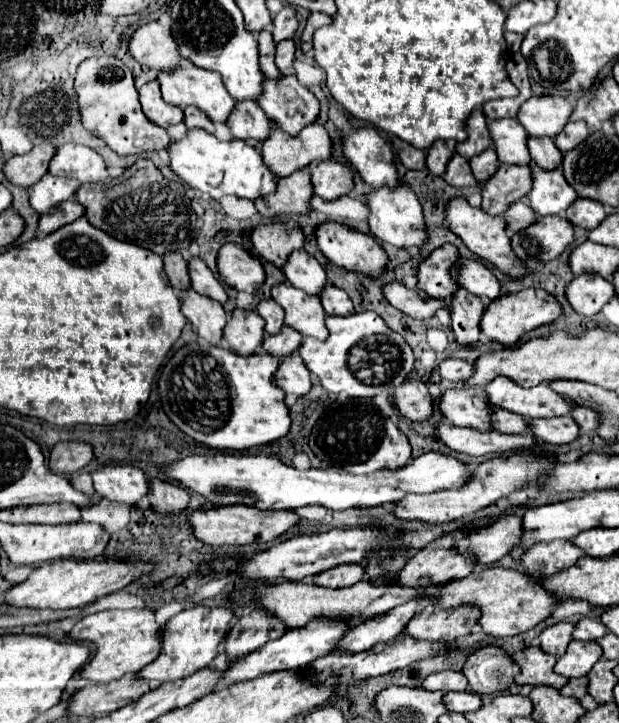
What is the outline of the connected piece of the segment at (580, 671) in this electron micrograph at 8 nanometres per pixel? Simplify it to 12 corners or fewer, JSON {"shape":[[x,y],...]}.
{"shape":[[572,640],[554,670],[586,676],[600,658],[596,642]]}

